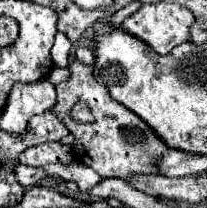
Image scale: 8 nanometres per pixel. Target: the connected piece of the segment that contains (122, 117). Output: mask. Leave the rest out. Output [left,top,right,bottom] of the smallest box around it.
[52,60,168,178]

